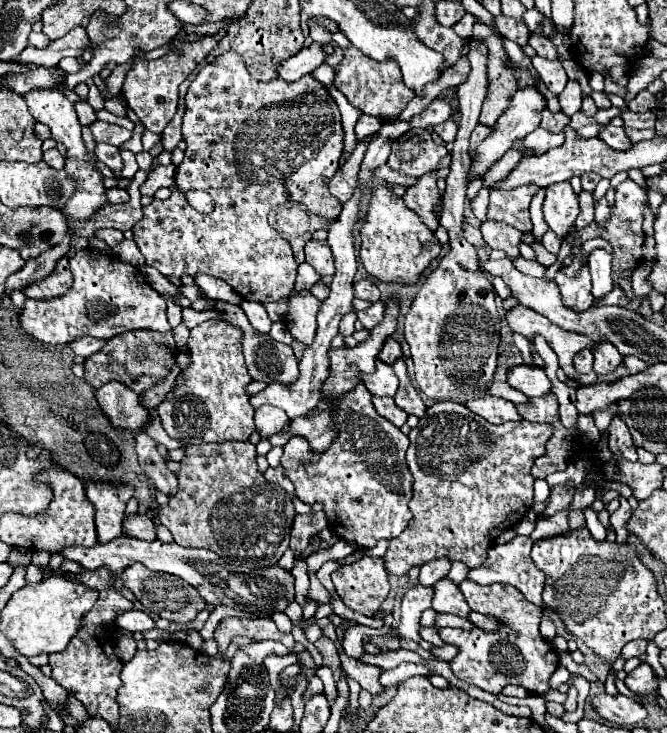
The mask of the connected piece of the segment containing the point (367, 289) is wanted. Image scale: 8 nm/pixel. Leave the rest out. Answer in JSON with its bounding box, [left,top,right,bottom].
[353,280,381,302]

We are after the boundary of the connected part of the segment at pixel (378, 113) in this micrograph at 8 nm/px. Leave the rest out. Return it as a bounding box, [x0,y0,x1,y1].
[335,46,413,120]

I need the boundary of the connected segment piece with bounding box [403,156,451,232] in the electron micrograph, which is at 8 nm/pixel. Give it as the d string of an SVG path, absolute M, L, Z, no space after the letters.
M451 156L443 158L441 164L439 164L433 172L421 176L419 182L417 182L415 186L407 188L407 192L405 192L405 196L403 196L407 208L413 210L413 212L421 218L421 222L423 222L429 230L433 230L433 232L435 232L437 226L439 226L437 218L433 218L433 202L437 202L437 194L441 194L439 188L437 188L437 170L447 168L449 164L451 164Z

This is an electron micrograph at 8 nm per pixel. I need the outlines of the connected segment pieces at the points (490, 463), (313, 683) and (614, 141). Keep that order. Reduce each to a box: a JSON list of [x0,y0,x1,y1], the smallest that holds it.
[[385,402,553,576],[303,676,323,702],[599,124,633,150]]

